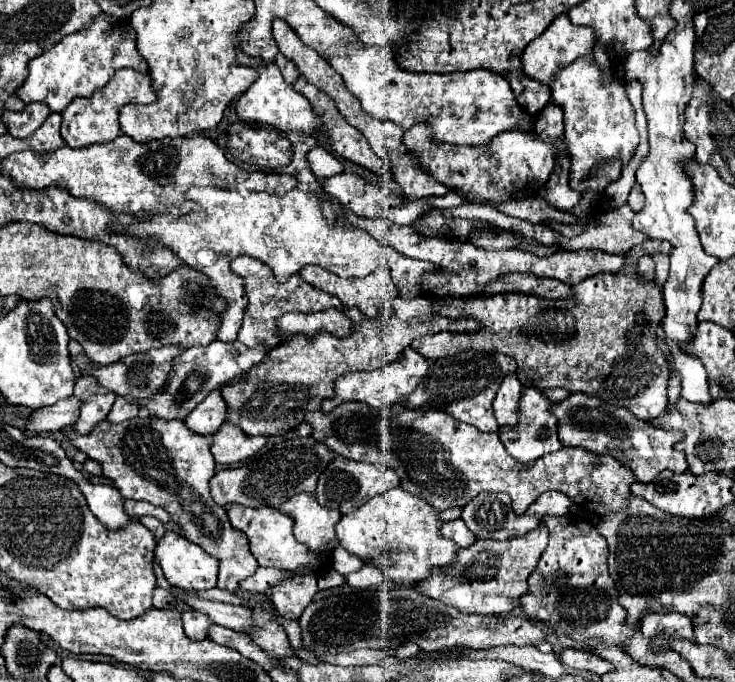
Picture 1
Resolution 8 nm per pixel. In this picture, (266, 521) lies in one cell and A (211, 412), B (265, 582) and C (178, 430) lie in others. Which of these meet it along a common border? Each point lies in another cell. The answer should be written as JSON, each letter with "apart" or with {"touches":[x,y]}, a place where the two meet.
{"A":"apart","B":{"touches":[277,568]},"C":{"touches":[242,534]}}

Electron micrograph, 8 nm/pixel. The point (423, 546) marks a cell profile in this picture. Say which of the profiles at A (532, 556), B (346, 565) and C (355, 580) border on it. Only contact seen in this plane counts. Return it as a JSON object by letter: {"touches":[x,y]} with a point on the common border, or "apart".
{"A":{"touches":[437,567]},"B":{"touches":[352,553]},"C":{"touches":[375,564]}}

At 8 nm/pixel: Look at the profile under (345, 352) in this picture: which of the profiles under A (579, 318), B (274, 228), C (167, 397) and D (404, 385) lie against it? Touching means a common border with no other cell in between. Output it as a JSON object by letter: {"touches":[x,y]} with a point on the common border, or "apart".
{"A":{"touches":[440,313]},"B":{"touches":[413,298]},"C":{"touches":[257,364]},"D":{"touches":[359,370]}}

